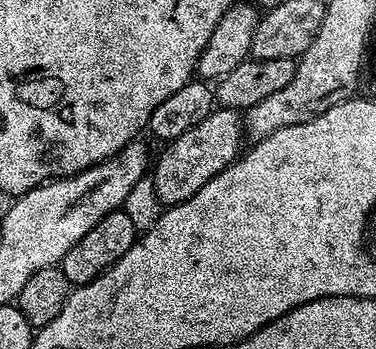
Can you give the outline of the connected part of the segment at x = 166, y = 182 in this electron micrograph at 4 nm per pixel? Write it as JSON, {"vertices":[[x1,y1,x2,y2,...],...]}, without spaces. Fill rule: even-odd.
{"vertices":[[216,107,210,115,206,115,206,119,202,119,202,123,194,123,190,131,167,142,161,148,164,150,161,151,160,158,157,161,155,158,150,169,150,178,161,206,177,205,190,199,190,195,202,191,202,187,206,187,206,183,210,183,214,175,218,175,236,160,241,152,240,137,242,141,244,136,241,114,235,109]]}

